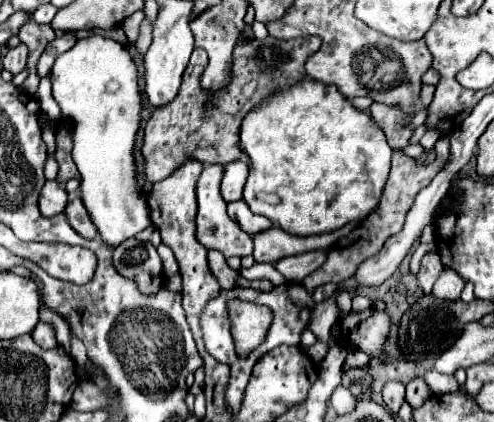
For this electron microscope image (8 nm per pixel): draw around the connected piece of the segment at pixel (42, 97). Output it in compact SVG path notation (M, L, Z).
M46 76L40 80L35 98L40 104L41 111L45 112L49 119L55 120L61 117L61 110L52 96L50 77Z

